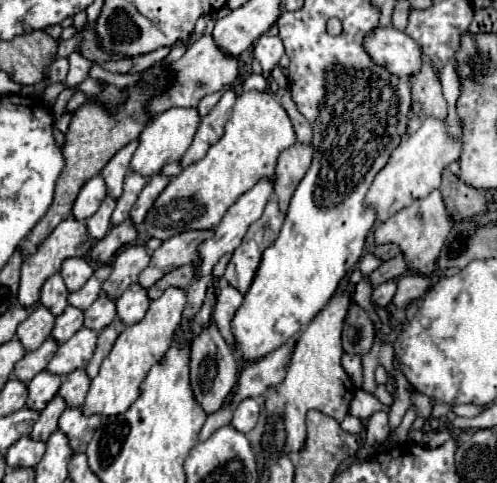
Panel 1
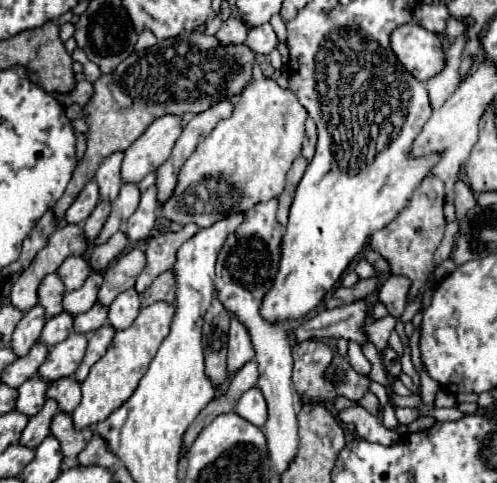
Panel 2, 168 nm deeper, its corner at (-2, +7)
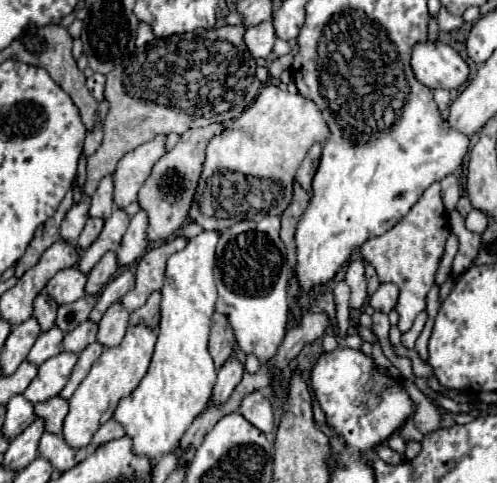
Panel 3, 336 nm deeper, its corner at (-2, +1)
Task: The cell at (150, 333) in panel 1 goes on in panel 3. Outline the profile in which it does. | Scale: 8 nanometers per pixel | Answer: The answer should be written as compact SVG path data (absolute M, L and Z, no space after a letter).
M129 326L119 346L103 350L87 378L69 398L69 414L63 420L63 438L71 448L89 448L93 434L101 424L105 424L113 416L119 400L135 390L135 386L141 382L149 368L155 342L157 342L155 330L149 330L147 326Z

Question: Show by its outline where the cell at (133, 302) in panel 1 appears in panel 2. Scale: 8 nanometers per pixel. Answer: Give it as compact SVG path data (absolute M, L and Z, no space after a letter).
M129 288L127 292L121 292L111 308L109 308L109 322L115 330L125 330L127 326L133 324L141 310L141 296L135 292L135 288Z

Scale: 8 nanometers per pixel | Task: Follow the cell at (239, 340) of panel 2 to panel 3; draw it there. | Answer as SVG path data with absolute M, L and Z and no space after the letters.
M229 358L221 370L217 372L217 382L213 388L213 398L211 404L213 406L221 406L231 398L231 392L235 390L235 386L241 382L243 376L243 366L237 358Z

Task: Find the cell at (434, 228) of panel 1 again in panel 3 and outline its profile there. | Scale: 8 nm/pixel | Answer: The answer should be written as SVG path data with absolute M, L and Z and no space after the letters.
M439 182L431 184L417 204L403 216L391 230L381 236L369 238L361 248L361 256L367 264L371 264L381 282L393 282L399 288L399 300L395 310L399 312L399 330L407 332L419 312L425 310L425 296L435 284L435 274L439 268L439 260L443 256L445 240L451 234L449 216L443 208Z

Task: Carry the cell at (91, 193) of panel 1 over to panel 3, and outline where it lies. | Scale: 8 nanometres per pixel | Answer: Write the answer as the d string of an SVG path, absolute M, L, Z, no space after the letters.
M79 202L79 204L73 204L73 208L65 214L63 222L61 222L61 228L59 228L59 234L61 234L61 240L65 242L77 242L85 222L87 222L87 210L89 210L89 204L87 202Z

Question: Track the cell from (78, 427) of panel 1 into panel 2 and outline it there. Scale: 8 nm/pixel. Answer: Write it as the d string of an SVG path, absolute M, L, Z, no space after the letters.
M57 412L55 414L55 418L51 422L51 434L61 442L63 456L69 456L69 458L77 458L77 454L87 446L87 442L93 436L91 428L77 430L73 426L71 414L67 414L67 412Z

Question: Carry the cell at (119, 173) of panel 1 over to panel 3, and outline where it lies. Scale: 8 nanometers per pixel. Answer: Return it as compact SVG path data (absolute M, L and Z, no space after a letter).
M105 176L91 196L89 204L89 216L91 218L103 218L107 220L113 210L113 176Z

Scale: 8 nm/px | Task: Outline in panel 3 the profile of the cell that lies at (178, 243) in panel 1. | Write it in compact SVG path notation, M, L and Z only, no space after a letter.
M177 236L177 238L171 238L167 242L163 242L161 246L157 248L151 248L137 264L137 270L135 270L135 288L131 292L127 292L123 298L121 298L121 304L127 312L133 312L137 310L139 306L143 306L149 298L151 292L155 290L161 290L163 286L163 276L165 276L165 264L167 264L167 258L179 250L183 250L187 244L185 238Z

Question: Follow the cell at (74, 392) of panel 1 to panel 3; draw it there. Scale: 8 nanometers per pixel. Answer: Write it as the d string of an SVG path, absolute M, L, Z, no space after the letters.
M55 396L47 402L35 404L35 416L45 422L45 432L51 432L51 434L61 434L63 418L67 416L67 412L69 412L67 400L59 398L59 396Z

